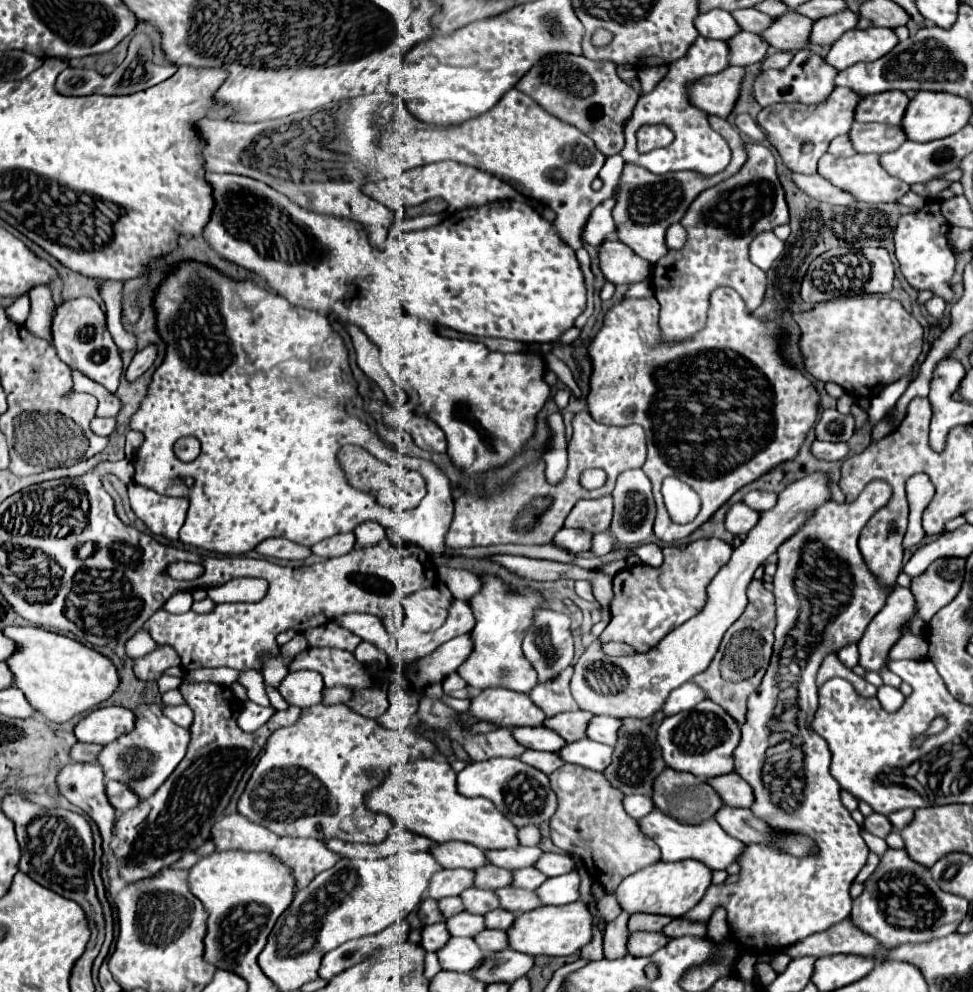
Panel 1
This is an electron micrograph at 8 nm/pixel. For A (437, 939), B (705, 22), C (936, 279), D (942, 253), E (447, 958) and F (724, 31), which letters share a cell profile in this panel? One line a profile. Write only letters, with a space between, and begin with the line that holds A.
A
B F
C D
E

